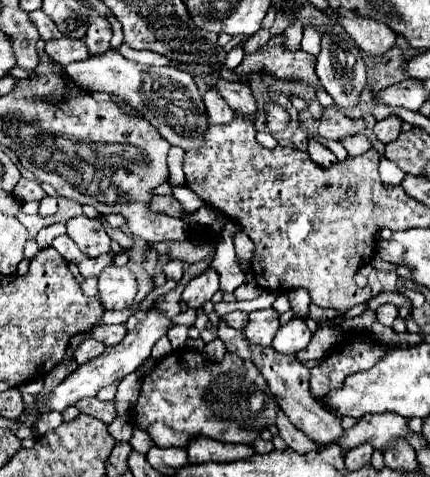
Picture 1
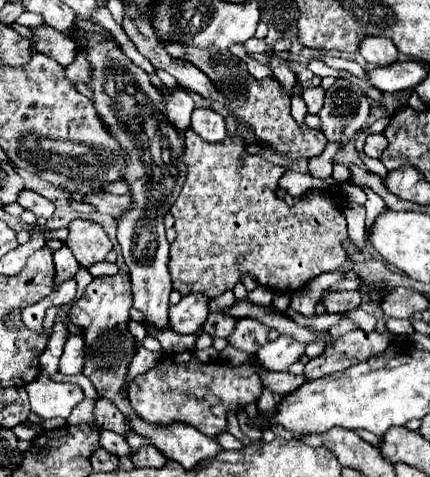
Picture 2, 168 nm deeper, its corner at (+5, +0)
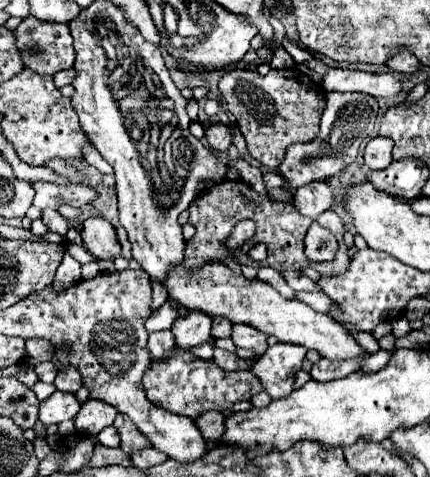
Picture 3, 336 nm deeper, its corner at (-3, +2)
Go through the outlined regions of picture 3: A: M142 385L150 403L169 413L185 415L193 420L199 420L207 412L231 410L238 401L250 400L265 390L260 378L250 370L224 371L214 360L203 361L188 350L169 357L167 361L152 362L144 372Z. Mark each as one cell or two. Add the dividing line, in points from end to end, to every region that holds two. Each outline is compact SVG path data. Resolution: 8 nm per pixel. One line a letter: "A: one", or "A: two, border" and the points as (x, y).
A: one

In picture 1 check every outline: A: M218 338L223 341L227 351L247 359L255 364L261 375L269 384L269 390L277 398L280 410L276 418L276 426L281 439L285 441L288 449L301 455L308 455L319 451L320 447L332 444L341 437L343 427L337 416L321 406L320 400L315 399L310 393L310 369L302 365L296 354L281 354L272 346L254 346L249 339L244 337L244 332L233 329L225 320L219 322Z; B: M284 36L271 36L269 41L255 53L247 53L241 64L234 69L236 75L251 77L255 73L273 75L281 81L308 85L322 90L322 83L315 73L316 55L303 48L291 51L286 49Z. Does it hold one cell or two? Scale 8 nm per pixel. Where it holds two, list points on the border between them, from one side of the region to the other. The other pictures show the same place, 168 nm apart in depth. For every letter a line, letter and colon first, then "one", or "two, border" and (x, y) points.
A: two, border (280, 410), (298, 428), (321, 446)
B: one

